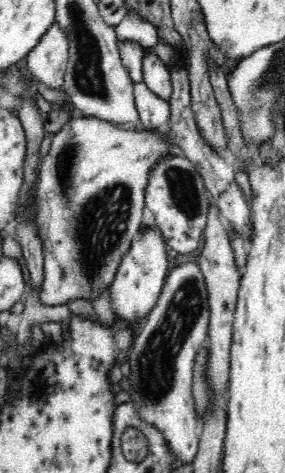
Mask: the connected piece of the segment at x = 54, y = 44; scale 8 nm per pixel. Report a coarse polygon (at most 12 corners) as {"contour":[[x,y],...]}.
{"contour":[[54,22],[23,62],[29,84],[63,90],[68,47]]}

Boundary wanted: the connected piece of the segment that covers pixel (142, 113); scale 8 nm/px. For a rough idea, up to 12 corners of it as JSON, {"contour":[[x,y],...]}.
{"contour":[[140,85],[135,105],[141,127],[166,126],[169,101]]}

